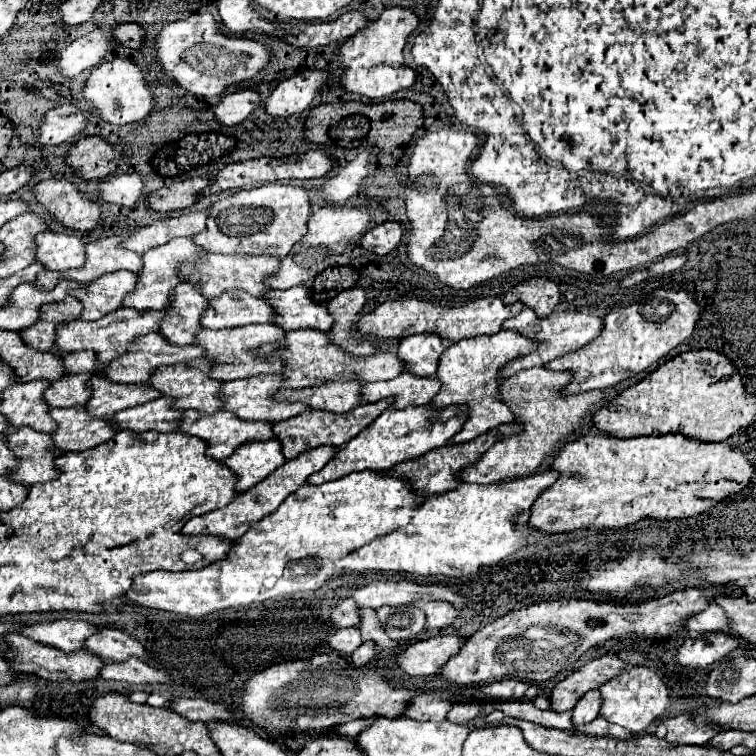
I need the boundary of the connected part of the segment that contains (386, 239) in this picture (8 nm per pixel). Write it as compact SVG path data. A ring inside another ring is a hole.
M388 221L388 223L382 223L382 225L376 225L372 227L360 241L358 245L362 245L364 249L368 251L374 251L378 255L386 255L390 251L394 251L400 241L402 241L402 235L404 235L404 229L398 221Z

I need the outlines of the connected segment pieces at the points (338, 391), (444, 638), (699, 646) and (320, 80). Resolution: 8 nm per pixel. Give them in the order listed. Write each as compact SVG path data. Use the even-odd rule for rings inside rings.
M324 381L306 389L282 389L280 401L306 401L312 409L346 413L362 401L362 381Z
M436 635L426 641L416 641L408 645L398 657L398 665L408 675L434 675L440 673L442 665L454 657L464 645L464 637L460 635Z
M708 633L698 639L686 637L682 647L678 649L678 661L684 667L704 669L714 661L726 657L736 647L738 647L738 639L726 633Z
M308 69L282 81L266 101L266 109L274 117L288 117L292 113L304 113L310 109L314 97L328 83L330 73L326 69Z

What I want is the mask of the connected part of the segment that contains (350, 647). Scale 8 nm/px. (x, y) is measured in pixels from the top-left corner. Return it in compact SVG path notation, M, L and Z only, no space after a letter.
M356 627L350 629L336 629L330 637L330 647L340 655L350 655L362 643L360 633Z

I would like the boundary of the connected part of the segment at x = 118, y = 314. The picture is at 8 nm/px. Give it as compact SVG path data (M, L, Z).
M118 309L98 321L72 321L70 325L66 325L60 333L58 333L58 347L64 351L80 351L80 349L92 349L96 351L96 357L102 365L112 363L114 359L118 359L120 355L124 355L128 351L128 347L142 335L150 333L150 331L158 331L160 323L164 319L168 309L148 309L148 311L138 311L138 309Z

